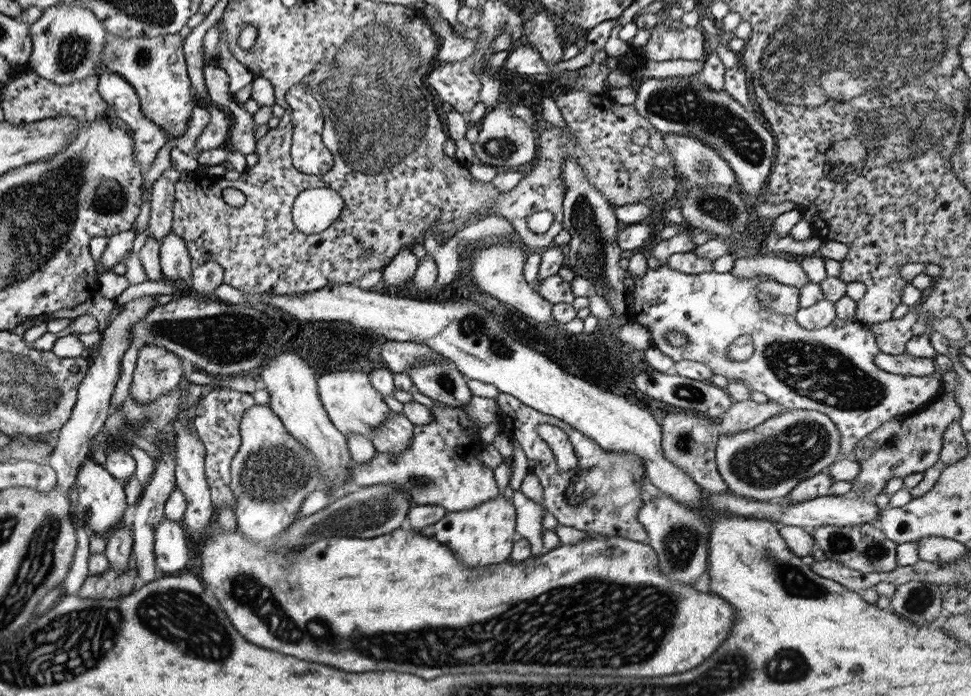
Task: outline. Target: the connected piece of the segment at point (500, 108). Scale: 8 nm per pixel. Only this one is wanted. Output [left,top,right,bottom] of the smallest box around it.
[472,100,535,170]

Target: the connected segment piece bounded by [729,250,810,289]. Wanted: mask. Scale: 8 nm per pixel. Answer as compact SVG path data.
M762 250L733 258L733 269L729 273L748 279L758 274L772 276L779 284L794 286L796 289L810 282L798 259Z

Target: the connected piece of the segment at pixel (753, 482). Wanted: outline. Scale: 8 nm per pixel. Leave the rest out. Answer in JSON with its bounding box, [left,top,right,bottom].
[714,409,840,501]

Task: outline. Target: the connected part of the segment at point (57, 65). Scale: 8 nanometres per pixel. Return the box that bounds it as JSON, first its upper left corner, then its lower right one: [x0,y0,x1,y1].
[26,3,105,86]

